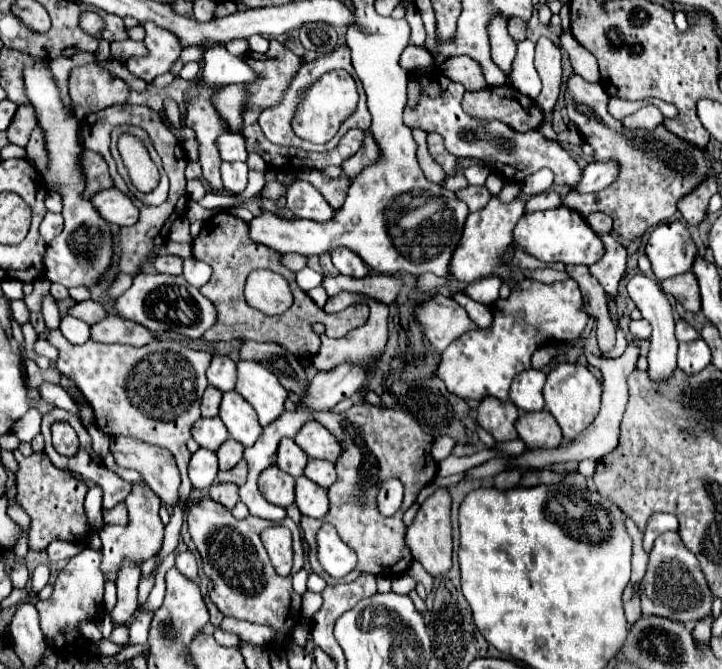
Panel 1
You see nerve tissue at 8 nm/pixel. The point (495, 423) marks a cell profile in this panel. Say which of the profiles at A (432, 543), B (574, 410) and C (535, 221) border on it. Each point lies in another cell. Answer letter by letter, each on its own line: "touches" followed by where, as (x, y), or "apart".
A: apart
B: apart
C: apart

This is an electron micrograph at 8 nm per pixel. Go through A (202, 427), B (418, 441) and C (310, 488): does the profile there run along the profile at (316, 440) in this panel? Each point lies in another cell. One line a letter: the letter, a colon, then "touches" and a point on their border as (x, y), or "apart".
A: apart
B: touches (333, 435)
C: apart

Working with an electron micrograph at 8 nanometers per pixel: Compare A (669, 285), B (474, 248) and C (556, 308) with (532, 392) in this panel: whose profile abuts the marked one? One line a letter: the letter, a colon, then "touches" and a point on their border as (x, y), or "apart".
A: apart
B: apart
C: touches (513, 378)

